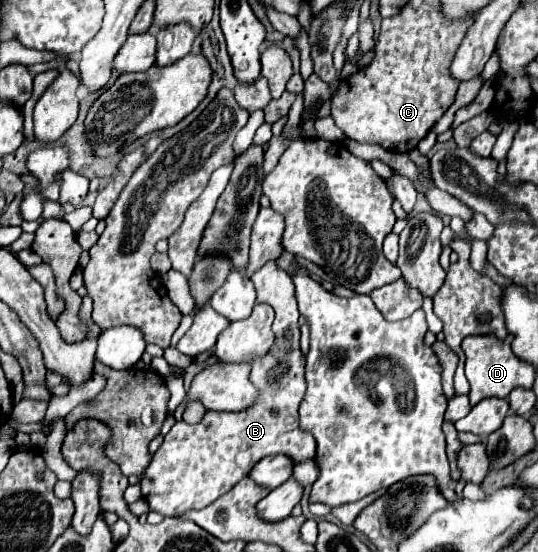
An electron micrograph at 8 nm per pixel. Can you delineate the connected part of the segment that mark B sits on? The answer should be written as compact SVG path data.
M267 261L261 269L257 269L251 275L251 281L257 289L257 301L267 303L275 309L275 321L273 321L273 331L277 335L277 341L267 357L255 359L251 363L251 381L261 391L261 397L255 405L247 407L245 411L205 411L203 419L195 425L189 425L187 421L179 419L171 431L165 435L163 445L155 453L151 465L147 467L145 475L141 477L141 491L143 499L149 503L149 511L161 513L163 517L177 517L179 513L187 513L191 509L203 509L209 503L213 503L217 497L233 489L235 483L239 483L251 467L261 461L267 455L287 455L291 457L293 465L303 463L307 459L315 457L315 439L309 433L301 433L299 429L299 417L297 417L297 407L303 399L305 393L305 357L299 351L299 311L297 311L297 301L295 301L295 289L291 277L277 265L277 261Z

